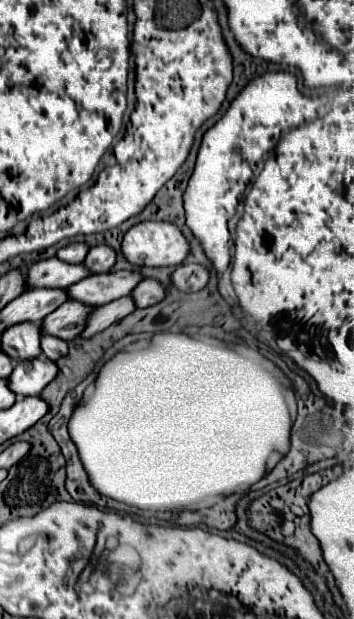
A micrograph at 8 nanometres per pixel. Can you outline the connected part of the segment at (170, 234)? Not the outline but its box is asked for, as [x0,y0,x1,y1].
[121,221,191,267]

